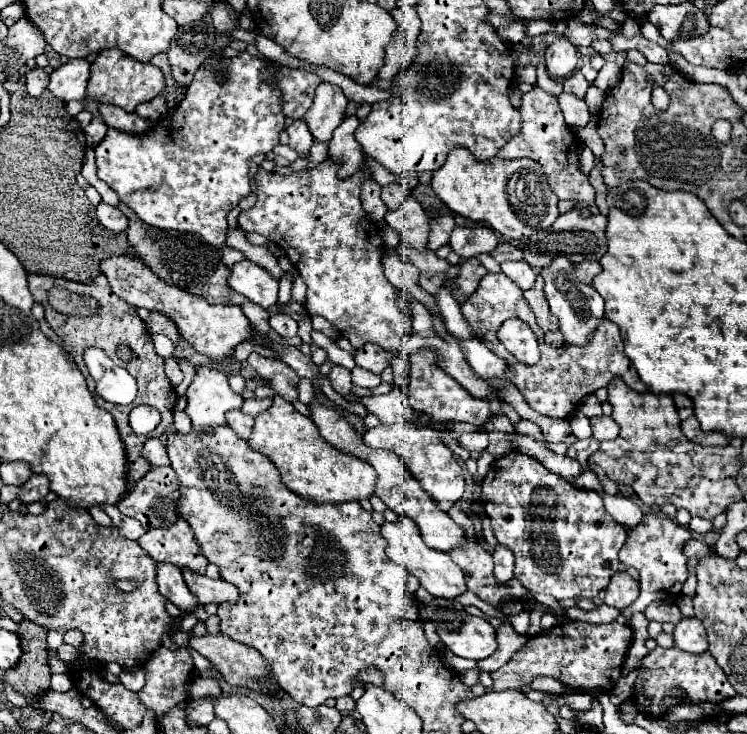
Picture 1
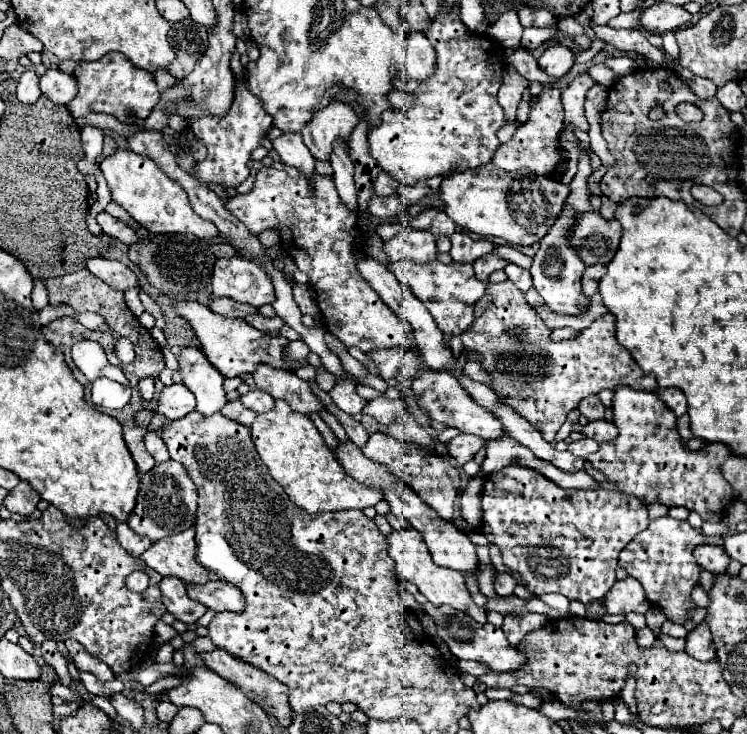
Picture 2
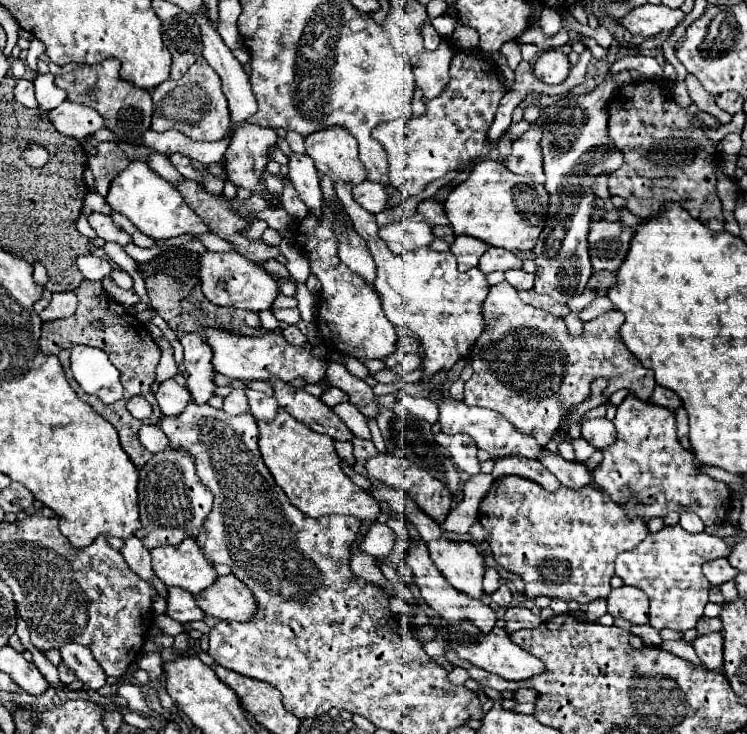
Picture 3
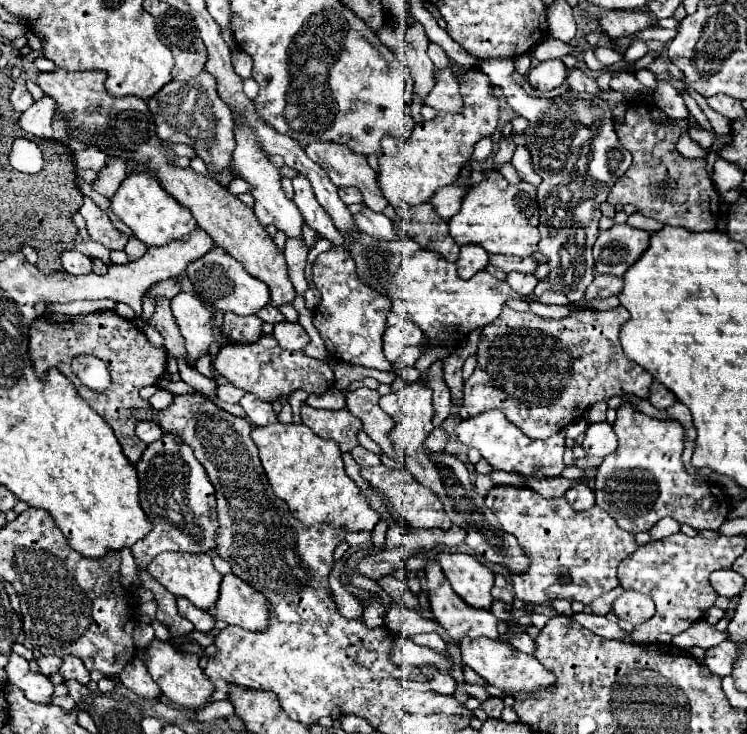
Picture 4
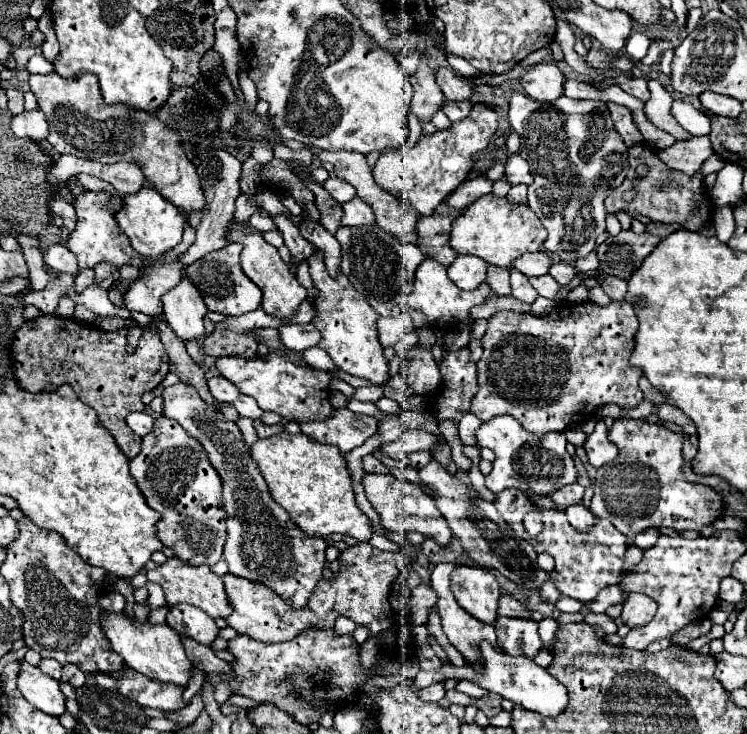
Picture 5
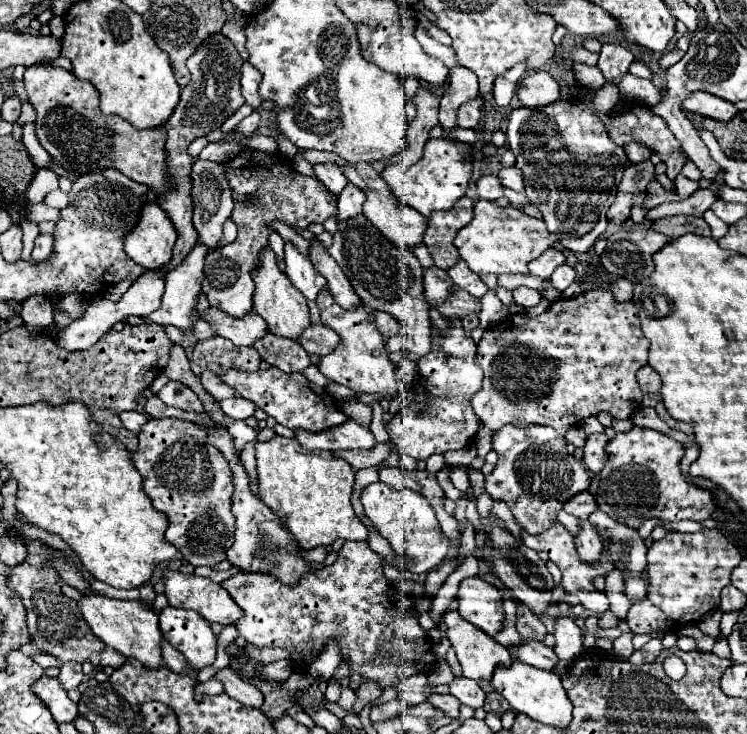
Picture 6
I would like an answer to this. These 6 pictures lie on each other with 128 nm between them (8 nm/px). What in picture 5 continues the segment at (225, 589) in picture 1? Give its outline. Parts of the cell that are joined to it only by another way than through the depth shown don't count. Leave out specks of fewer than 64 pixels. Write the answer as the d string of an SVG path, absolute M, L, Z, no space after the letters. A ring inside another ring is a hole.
M358 542L354 546L348 546L338 562L340 562L340 570L338 574L334 574L332 578L322 578L320 584L314 588L306 608L302 610L296 610L292 608L288 602L284 602L280 596L276 596L276 592L268 590L264 584L260 582L252 582L252 580L246 580L246 578L240 578L240 576L234 576L234 574L224 574L222 576L222 582L226 586L226 594L228 594L228 600L234 608L232 616L226 620L228 626L232 626L238 634L246 634L258 642L286 642L286 640L292 640L296 638L300 632L308 630L308 628L332 628L336 618L338 616L346 616L350 620L354 620L358 626L366 626L370 630L370 634L374 638L380 638L380 650L388 656L398 656L394 654L394 648L398 644L398 624L390 624L390 604L388 604L388 592L390 592L390 584L396 580L398 576L398 568L396 568L396 562L400 560L400 554L394 554L394 552L382 552L374 546L370 546L368 542Z

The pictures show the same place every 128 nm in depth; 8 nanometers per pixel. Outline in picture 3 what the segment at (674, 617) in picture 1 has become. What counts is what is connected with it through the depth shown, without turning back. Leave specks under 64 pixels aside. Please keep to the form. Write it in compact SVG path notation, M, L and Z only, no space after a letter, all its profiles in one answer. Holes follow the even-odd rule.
M646 624L646 626L632 626L630 634L638 636L646 646L660 646L662 644L662 638L660 638L658 630L652 628L650 624Z

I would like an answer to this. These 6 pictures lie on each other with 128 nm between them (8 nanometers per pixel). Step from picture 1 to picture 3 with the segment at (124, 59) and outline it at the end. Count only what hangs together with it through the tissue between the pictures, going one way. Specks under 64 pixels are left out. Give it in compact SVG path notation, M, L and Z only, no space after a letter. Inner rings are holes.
M110 58L104 62L92 64L92 66L66 64L60 68L60 72L54 76L54 80L56 80L56 86L66 92L66 100L70 96L72 102L94 108L104 118L104 128L108 128L110 132L120 136L130 146L140 146L136 142L150 128L150 118L152 118L150 92L136 88L128 82L122 82L118 76L118 70L120 70L120 62L110 60Z

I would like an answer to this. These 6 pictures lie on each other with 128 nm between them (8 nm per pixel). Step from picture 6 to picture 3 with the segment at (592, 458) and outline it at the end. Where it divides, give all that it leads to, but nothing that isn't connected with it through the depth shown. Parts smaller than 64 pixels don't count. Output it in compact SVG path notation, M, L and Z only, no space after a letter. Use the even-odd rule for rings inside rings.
M584 420L582 438L592 444L596 450L604 450L616 442L616 428L610 420Z

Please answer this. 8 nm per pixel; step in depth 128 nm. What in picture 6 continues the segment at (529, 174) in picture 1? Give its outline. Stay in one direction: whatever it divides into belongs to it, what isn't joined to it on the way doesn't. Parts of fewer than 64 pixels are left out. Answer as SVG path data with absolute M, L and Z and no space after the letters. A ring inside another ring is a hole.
M478 200L474 204L474 220L460 228L454 246L460 252L460 258L476 274L530 274L528 262L536 260L544 250L558 246L560 240L546 230L544 220L526 216L514 206L500 208L494 202Z

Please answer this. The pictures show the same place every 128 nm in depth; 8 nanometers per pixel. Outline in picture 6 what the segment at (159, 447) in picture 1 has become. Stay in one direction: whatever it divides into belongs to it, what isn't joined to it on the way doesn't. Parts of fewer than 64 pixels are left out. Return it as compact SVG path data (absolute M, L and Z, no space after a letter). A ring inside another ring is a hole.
M132 410L132 412L120 412L120 420L122 420L122 424L124 424L130 432L134 432L134 434L138 434L140 428L148 422L146 414L136 412L136 410Z

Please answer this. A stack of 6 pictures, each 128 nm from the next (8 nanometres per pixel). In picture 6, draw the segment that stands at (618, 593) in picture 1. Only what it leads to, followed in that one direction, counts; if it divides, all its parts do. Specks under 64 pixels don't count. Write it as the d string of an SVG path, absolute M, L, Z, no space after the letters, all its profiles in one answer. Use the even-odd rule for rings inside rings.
M646 598L630 606L626 622L634 634L650 634L650 632L668 632L670 630L668 618L664 616L664 612Z

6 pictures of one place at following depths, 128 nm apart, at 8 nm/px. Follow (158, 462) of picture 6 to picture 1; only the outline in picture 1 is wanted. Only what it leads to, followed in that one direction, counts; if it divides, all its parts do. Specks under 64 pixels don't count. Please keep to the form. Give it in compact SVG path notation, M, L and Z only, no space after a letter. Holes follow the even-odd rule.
M170 466L162 468L152 468L140 482L134 484L134 488L128 492L128 496L118 502L120 512L124 512L130 518L136 518L142 528L170 528L178 518L180 512L176 512L176 502L180 498L178 484L176 484L176 474Z

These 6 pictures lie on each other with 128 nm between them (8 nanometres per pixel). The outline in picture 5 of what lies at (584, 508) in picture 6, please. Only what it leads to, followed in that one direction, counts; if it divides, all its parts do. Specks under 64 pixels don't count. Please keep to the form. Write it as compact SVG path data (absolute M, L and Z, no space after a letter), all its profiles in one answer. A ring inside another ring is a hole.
M570 484L570 486L564 486L560 492L554 492L550 498L558 504L558 506L572 506L572 504L580 504L582 502L582 496L584 496L584 486L580 484Z

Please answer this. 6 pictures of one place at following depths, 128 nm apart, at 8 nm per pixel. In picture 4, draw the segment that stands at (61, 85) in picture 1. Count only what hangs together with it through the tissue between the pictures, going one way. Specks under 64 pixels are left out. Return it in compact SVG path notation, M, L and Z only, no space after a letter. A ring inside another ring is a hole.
M42 96L26 112L22 112L22 116L18 120L20 128L36 138L42 138L42 140L54 138L54 132L52 132L54 108L56 108L56 102L50 96Z

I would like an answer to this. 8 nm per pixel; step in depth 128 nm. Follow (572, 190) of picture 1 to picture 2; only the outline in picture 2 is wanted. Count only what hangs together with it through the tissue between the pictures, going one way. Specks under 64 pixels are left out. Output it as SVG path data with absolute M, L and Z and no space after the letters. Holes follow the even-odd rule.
M546 86L540 94L540 98L536 102L530 102L530 118L526 124L518 126L516 134L512 136L510 142L502 144L494 156L492 156L492 164L496 164L498 168L506 170L506 172L516 172L516 170L530 170L538 176L552 176L556 166L560 164L560 148L558 148L558 134L562 130L562 122L564 122L564 108L562 108L562 100L560 100L560 90Z

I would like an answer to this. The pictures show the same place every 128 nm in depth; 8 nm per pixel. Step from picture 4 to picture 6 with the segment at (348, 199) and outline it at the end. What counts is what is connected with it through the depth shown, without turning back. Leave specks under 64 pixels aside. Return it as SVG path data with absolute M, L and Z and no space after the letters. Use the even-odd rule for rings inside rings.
M334 162L314 164L312 170L314 170L316 178L318 178L332 194L340 194L342 188L348 184L348 178L342 174L342 170L340 170Z

